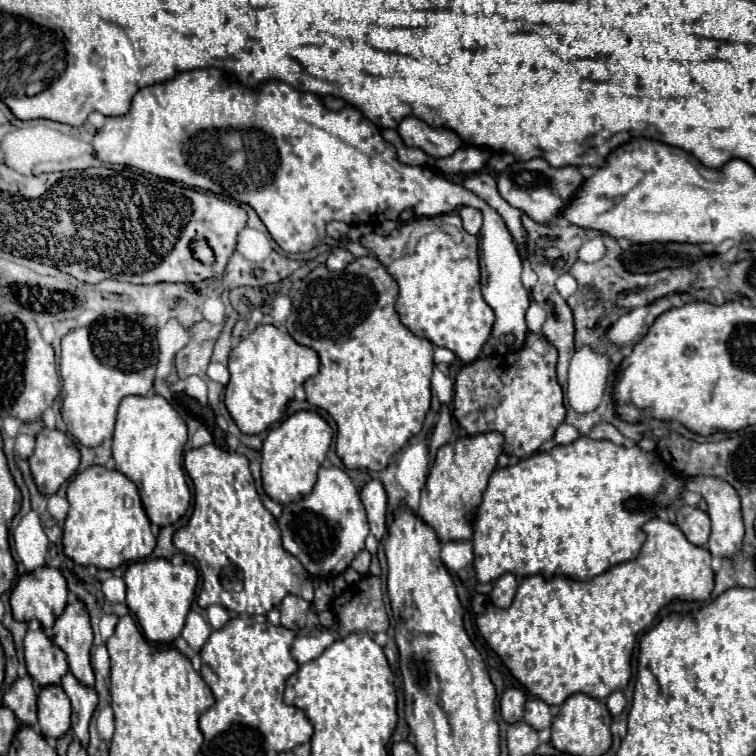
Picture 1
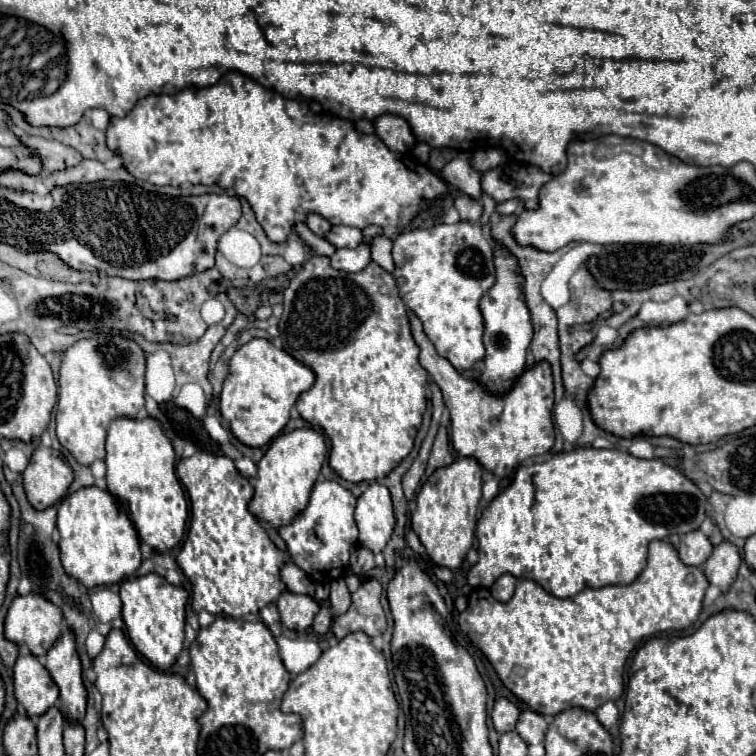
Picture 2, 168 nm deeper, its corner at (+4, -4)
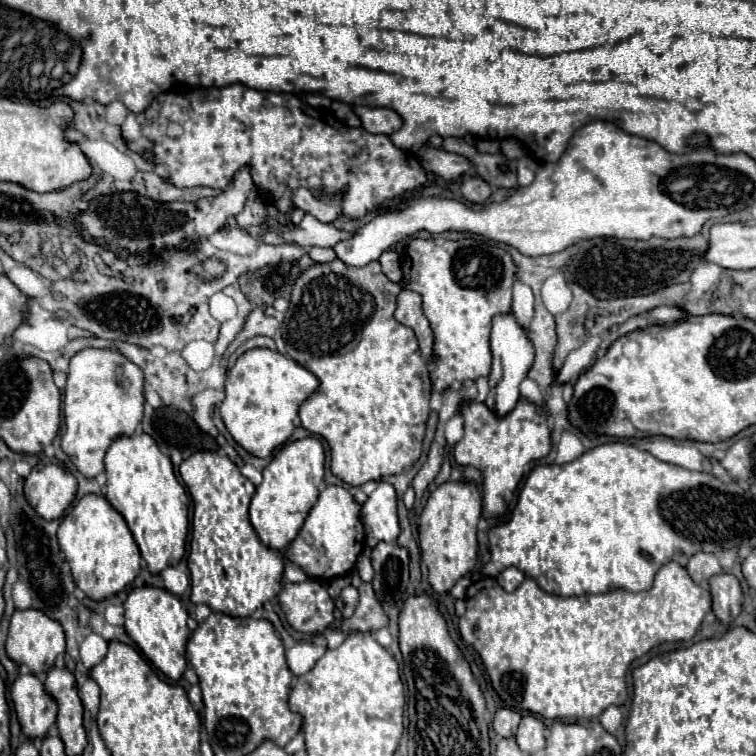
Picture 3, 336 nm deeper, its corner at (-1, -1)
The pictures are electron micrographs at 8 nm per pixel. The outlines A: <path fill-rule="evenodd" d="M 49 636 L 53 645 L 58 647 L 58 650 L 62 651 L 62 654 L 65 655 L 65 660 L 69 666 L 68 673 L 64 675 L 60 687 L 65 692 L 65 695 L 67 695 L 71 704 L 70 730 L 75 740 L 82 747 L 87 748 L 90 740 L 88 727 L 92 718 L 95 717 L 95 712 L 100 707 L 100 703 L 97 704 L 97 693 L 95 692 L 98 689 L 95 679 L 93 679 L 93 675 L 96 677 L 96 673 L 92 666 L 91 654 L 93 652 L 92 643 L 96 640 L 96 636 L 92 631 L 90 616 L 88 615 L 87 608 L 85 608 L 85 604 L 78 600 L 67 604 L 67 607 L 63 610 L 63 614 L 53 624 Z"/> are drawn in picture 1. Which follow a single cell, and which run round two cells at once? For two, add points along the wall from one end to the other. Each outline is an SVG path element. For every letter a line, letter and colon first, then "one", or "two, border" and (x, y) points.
A: two, border (68, 672), (82, 685), (95, 687)

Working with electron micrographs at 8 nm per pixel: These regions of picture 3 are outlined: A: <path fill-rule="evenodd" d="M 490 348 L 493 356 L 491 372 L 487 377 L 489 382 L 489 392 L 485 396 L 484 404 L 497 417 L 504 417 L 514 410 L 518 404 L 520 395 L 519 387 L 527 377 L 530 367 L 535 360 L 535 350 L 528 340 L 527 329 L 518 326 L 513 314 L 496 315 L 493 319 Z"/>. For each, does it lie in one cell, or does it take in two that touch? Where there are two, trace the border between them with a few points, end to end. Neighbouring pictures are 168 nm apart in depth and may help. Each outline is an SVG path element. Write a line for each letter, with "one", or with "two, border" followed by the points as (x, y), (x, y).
A: one

